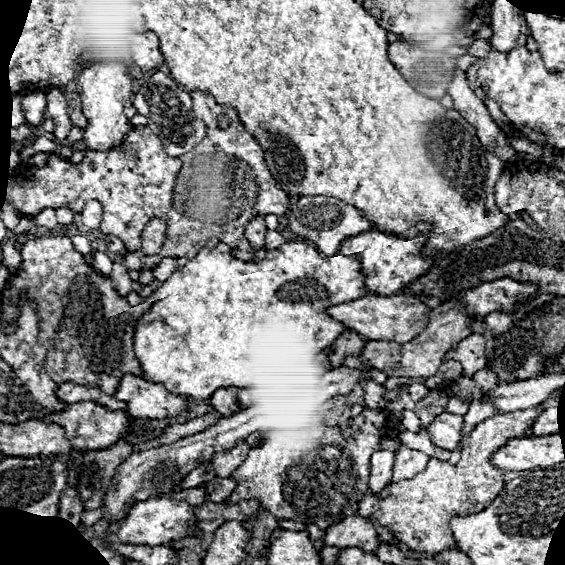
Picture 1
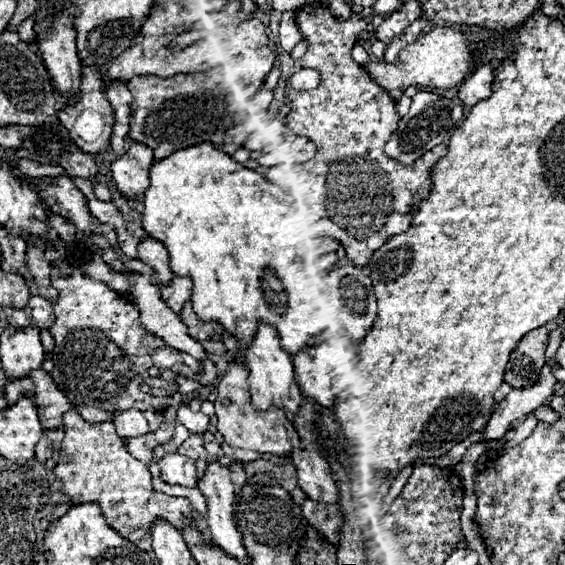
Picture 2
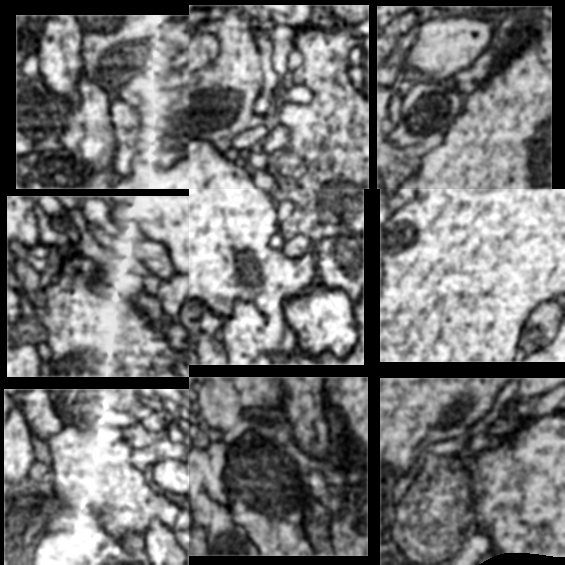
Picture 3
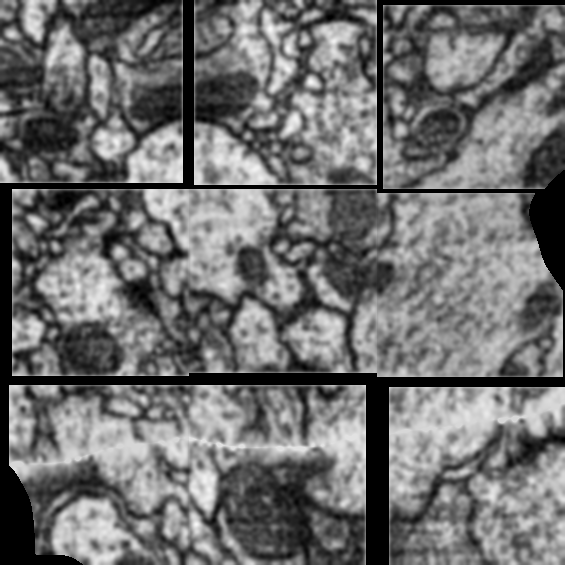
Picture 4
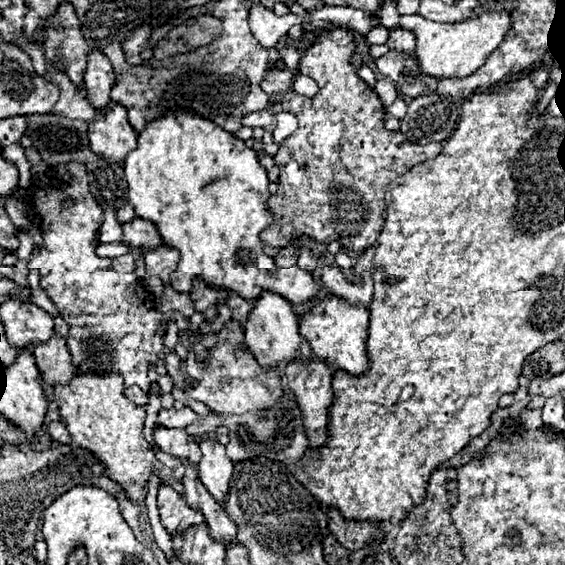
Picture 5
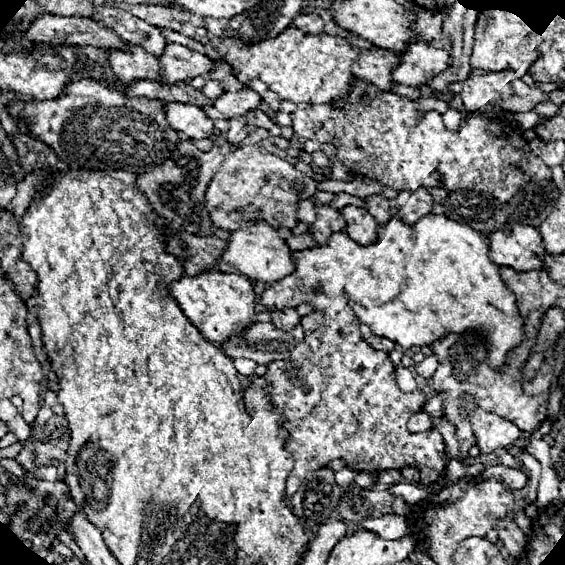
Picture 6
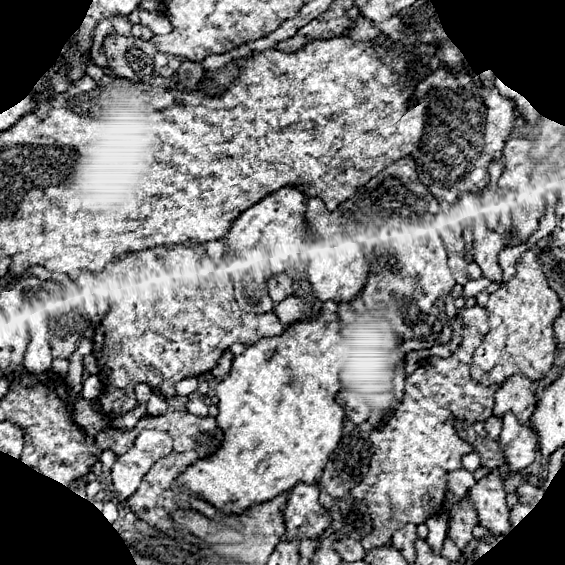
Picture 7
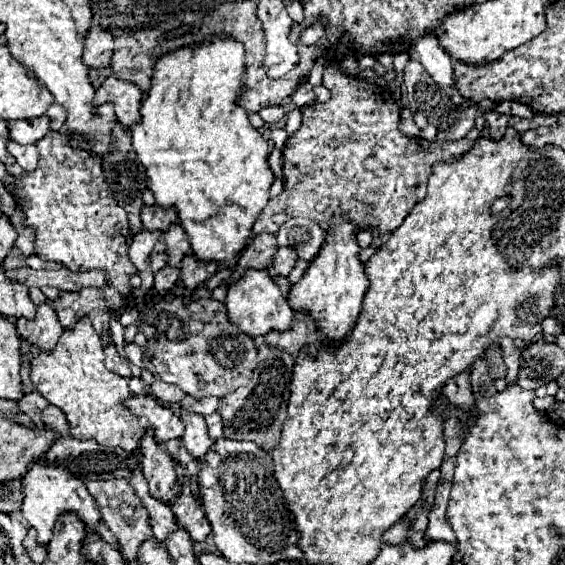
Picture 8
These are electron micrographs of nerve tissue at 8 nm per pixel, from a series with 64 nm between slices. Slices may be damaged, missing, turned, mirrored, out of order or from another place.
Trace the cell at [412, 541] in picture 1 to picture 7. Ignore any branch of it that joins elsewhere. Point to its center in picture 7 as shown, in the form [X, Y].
[522, 312]

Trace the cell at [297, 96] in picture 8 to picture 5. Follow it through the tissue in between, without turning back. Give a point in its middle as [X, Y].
[279, 79]

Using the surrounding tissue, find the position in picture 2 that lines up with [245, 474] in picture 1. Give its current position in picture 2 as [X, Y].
[85, 293]

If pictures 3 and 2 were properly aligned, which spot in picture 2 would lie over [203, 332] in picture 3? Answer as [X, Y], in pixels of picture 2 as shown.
[222, 345]

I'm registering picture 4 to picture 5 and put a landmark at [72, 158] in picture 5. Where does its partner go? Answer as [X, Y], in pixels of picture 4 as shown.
[71, 154]

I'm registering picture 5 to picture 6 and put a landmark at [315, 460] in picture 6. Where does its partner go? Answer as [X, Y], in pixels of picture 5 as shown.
[402, 143]

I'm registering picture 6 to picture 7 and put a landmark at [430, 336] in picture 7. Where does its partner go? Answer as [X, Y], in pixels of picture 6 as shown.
[326, 161]

